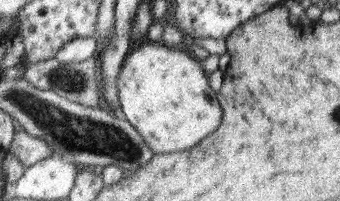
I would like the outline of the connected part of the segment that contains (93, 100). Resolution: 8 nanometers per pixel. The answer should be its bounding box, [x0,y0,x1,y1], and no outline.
[25,57,104,107]

